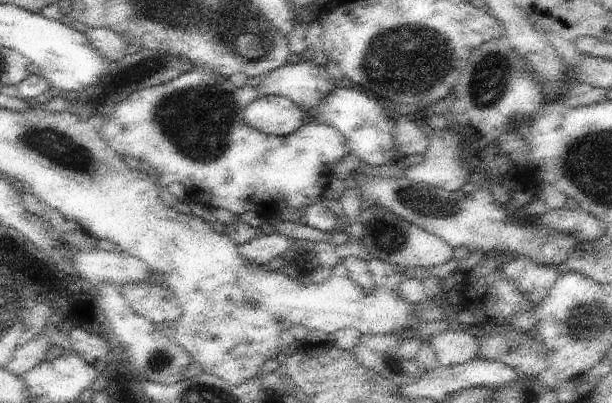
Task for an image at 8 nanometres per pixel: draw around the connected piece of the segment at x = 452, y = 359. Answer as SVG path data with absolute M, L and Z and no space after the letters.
M469 328L434 334L434 337L428 341L439 365L447 367L478 359L481 349L480 332Z

